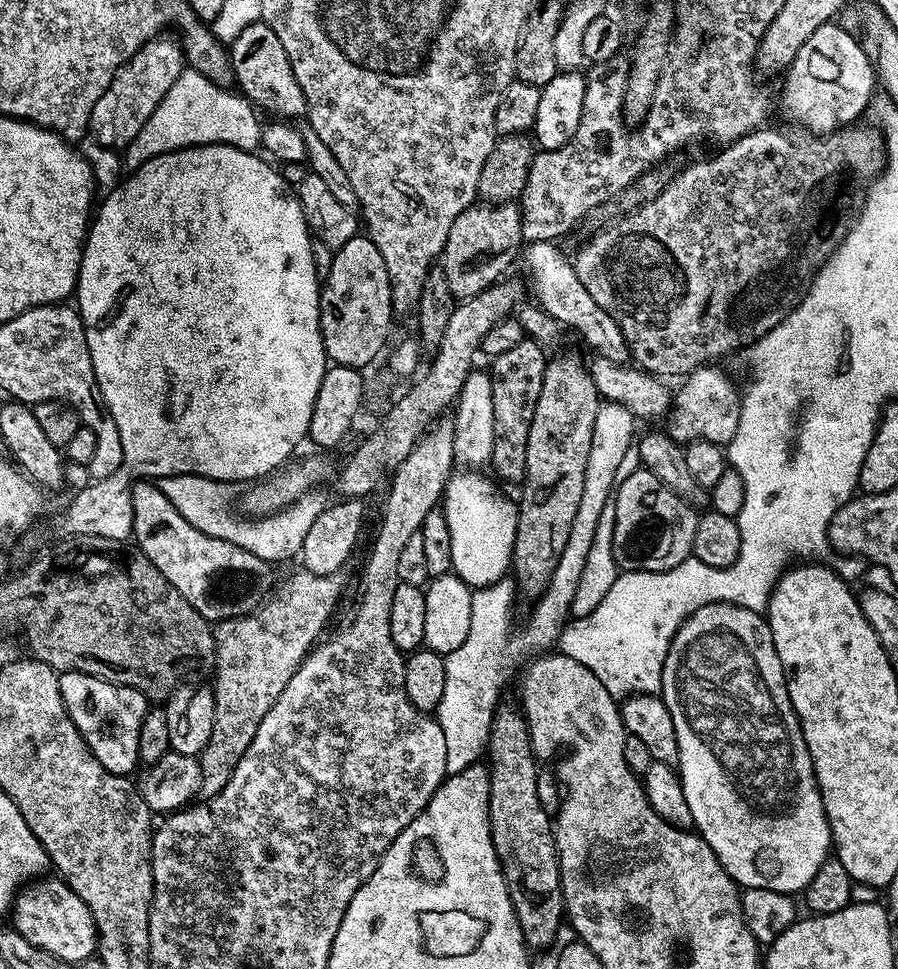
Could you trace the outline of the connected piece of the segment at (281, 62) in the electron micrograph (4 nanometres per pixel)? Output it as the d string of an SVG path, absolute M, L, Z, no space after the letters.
M259 22L246 27L230 44L232 71L239 91L252 101L257 109L269 112L272 118L303 117L308 111L304 101L302 86L298 86L298 78L294 78L294 70L290 66L290 58L274 30L268 24Z

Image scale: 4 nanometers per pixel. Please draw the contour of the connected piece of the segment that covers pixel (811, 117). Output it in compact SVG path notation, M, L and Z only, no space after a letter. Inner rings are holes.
M836 22L818 26L806 38L802 50L798 50L794 62L783 73L783 80L780 108L790 123L797 124L792 126L808 134L827 134L855 125L859 121L856 119L867 113L878 88L876 70L864 53L863 43Z

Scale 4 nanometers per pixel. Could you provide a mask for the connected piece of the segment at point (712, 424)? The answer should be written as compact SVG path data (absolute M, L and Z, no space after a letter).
M720 366L696 368L688 376L683 377L680 389L674 392L674 407L667 417L666 431L682 445L693 444L696 440L714 442L727 446L734 434L738 434L740 425L741 389L723 372Z

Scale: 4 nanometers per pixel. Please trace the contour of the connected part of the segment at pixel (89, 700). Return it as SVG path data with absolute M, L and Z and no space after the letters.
M81 672L59 673L60 689L66 710L74 726L82 734L86 746L110 770L119 776L132 774L139 761L139 734L143 718L150 711L146 697L136 688L124 684L111 684Z

